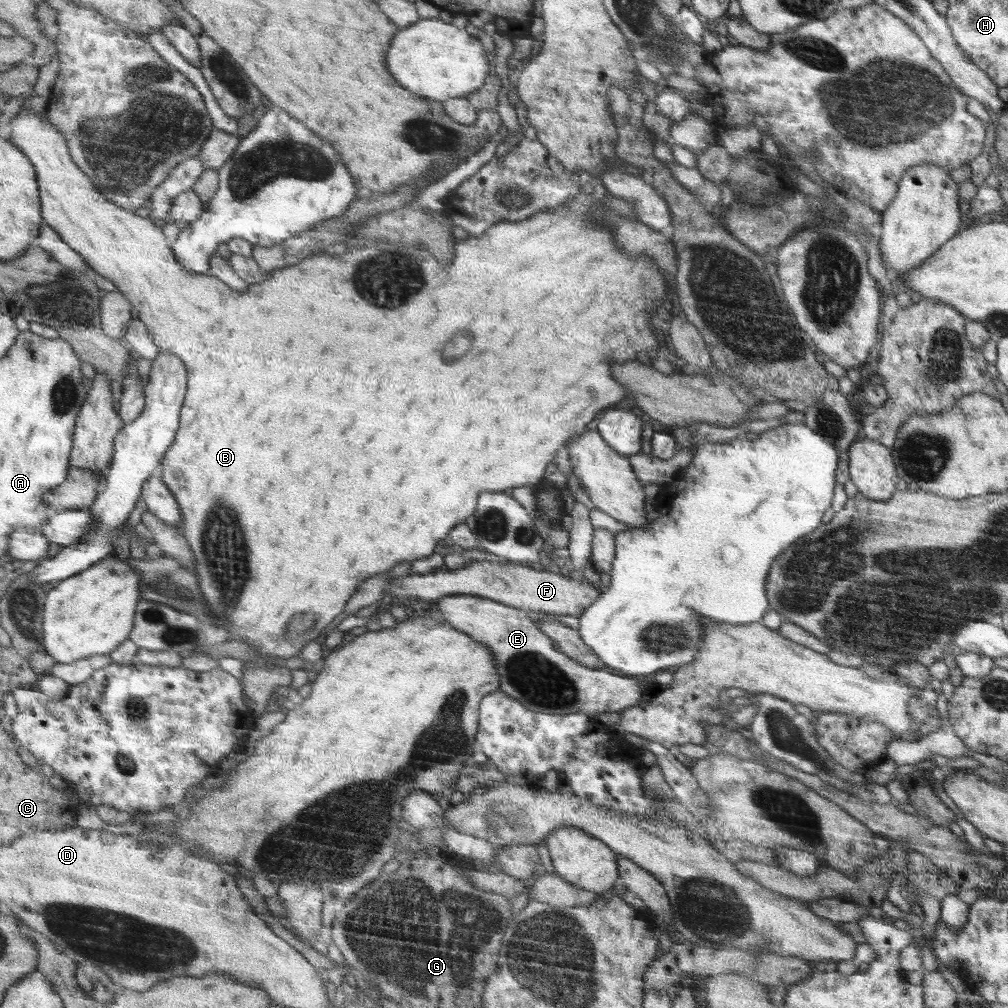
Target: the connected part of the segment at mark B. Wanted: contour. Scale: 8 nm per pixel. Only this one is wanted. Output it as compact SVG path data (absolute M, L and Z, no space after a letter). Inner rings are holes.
M27 106L25 109L21 108L19 115L10 123L12 126L11 138L14 143L18 145L33 160L34 165L36 165L38 171L38 177L41 184L41 197L42 197L42 208L43 215L45 216L45 222L49 225L52 225L61 235L62 238L70 243L72 248L76 249L78 252L82 253L87 262L97 271L99 274L103 275L105 278L111 280L118 290L122 291L132 302L133 306L137 309L140 316L139 318L146 322L148 326L148 331L152 333L154 340L158 343L158 346L163 350L163 352L174 352L178 354L186 362L186 366L189 369L189 394L185 400L185 406L181 414L181 428L178 432L178 436L174 446L166 454L166 458L163 461L163 479L168 483L168 486L171 488L174 496L178 499L178 502L182 508L182 514L184 514L184 521L181 522L181 531L183 536L188 540L191 550L195 553L195 558L197 561L197 578L201 581L201 590L205 594L205 600L207 601L207 606L212 614L216 614L216 618L220 622L230 622L228 628L225 628L229 631L230 639L237 638L237 640L243 640L248 644L248 646L254 645L254 648L258 650L258 654L264 658L264 656L272 656L272 658L290 658L302 650L302 647L305 644L308 644L310 641L314 641L314 638L330 625L334 618L338 614L342 614L342 610L346 607L347 601L356 593L358 586L364 579L370 578L373 575L389 572L392 568L398 567L402 563L413 563L415 560L422 560L432 556L434 553L434 548L436 548L436 542L442 540L442 538L448 538L448 534L460 524L465 523L465 519L468 519L469 516L473 515L473 511L477 510L476 502L480 498L481 494L484 492L500 492L500 490L510 490L516 488L516 486L525 486L531 485L536 487L536 482L544 476L544 470L548 466L548 462L554 458L554 454L558 452L558 448L562 448L566 442L570 442L570 436L574 439L576 434L584 434L586 430L586 424L606 406L612 406L616 402L620 402L624 398L624 388L622 384L616 384L612 380L612 374L608 370L608 360L618 360L618 362L626 362L626 360L634 360L636 354L634 352L640 352L640 350L648 350L648 352L653 352L658 347L658 342L654 338L654 332L650 330L648 322L650 322L650 314L654 312L654 308L660 304L660 294L664 292L664 286L662 286L662 280L660 280L660 274L658 274L658 264L654 264L652 258L646 256L640 256L639 258L634 258L634 256L624 256L622 254L622 248L618 245L617 238L614 237L614 232L610 232L610 228L606 226L604 220L596 220L594 218L594 207L598 211L603 209L614 209L614 211L620 211L620 215L624 217L630 217L630 219L636 218L636 213L634 213L634 204L630 204L629 201L620 200L614 196L606 196L606 199L594 200L592 197L587 195L579 195L574 198L574 200L568 200L562 206L556 208L546 208L545 211L540 211L537 214L530 216L529 219L520 222L504 221L498 224L495 224L484 235L474 236L470 235L466 239L460 240L454 244L454 260L453 263L446 268L445 265L442 265L441 262L436 262L434 254L428 254L426 250L418 250L418 246L402 246L395 242L389 244L388 241L385 242L370 242L366 244L364 248L360 250L347 250L341 249L336 253L325 253L325 254L314 254L312 257L305 258L300 261L300 263L284 267L279 270L271 271L266 280L258 282L258 284L249 285L248 290L236 290L232 288L226 281L223 281L221 278L208 273L198 273L198 271L192 271L188 267L182 265L178 261L178 255L174 248L171 248L171 244L168 244L166 240L166 234L164 230L157 226L152 219L149 217L142 217L138 214L135 214L135 211L130 209L122 208L118 204L114 204L114 201L111 201L104 193L100 192L97 188L97 185L90 178L89 174L82 170L81 166L74 160L73 153L70 152L69 140L61 132L60 128L56 128L53 122L49 120L48 114L35 114L32 111L31 106ZM350 282L358 284L356 290L344 290L350 288ZM376 288L378 288L378 298L386 298L386 302L376 302ZM346 300L350 312L356 312L356 314L342 314L342 302ZM276 338L278 338L278 376L276 376ZM588 350L594 350L594 354L590 354L590 360L594 356L594 360L600 360L600 362L586 362L584 360L584 354ZM280 358L282 358L282 366L286 362L286 368L290 370L284 370L280 374Z

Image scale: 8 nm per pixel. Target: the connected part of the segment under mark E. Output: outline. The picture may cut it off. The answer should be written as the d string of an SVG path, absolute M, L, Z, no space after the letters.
M449 595L438 601L438 612L444 617L446 623L456 629L480 641L493 653L493 660L496 661L496 670L500 674L501 688L503 693L514 697L514 700L521 701L526 708L534 712L576 714L584 712L594 717L600 712L620 712L628 707L633 707L640 700L642 686L638 680L628 676L612 674L610 670L600 668L589 668L580 662L566 656L560 648L555 646L554 640L546 636L541 629L530 619L527 612L520 609L501 604L500 602L478 597L477 595Z

